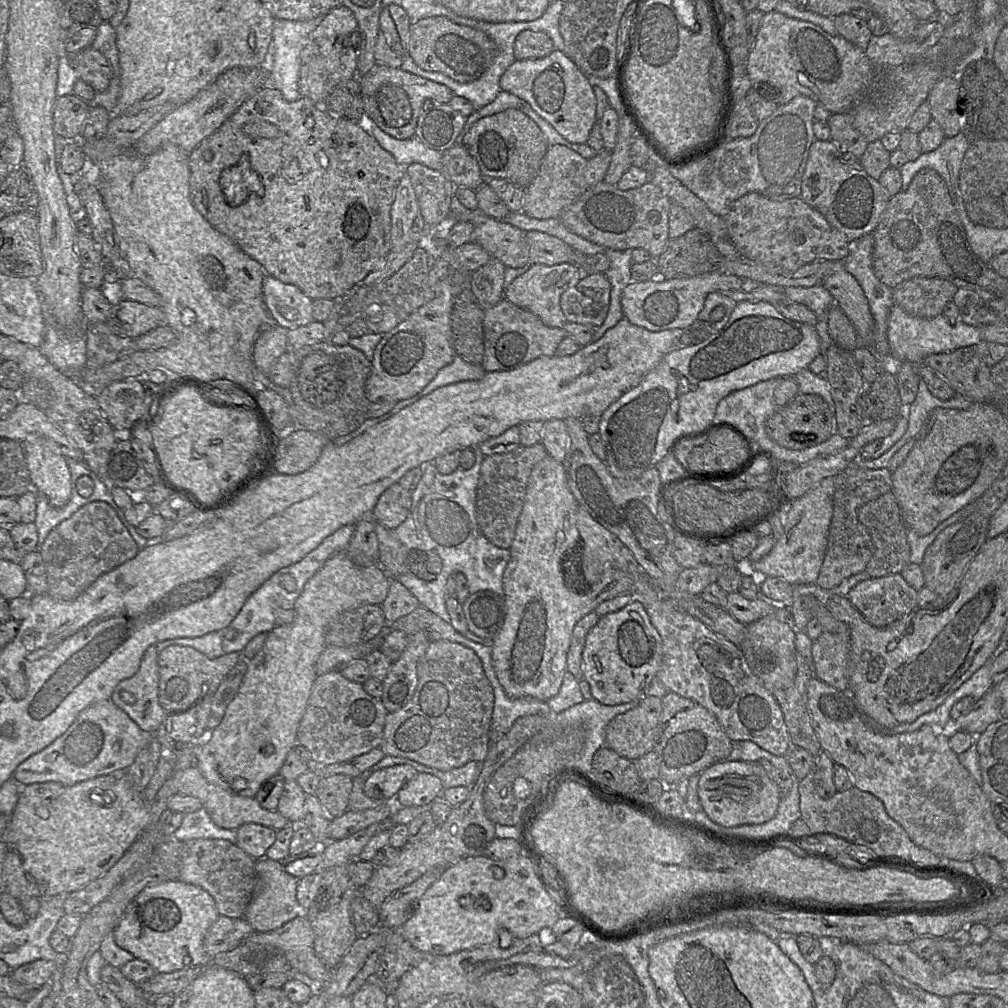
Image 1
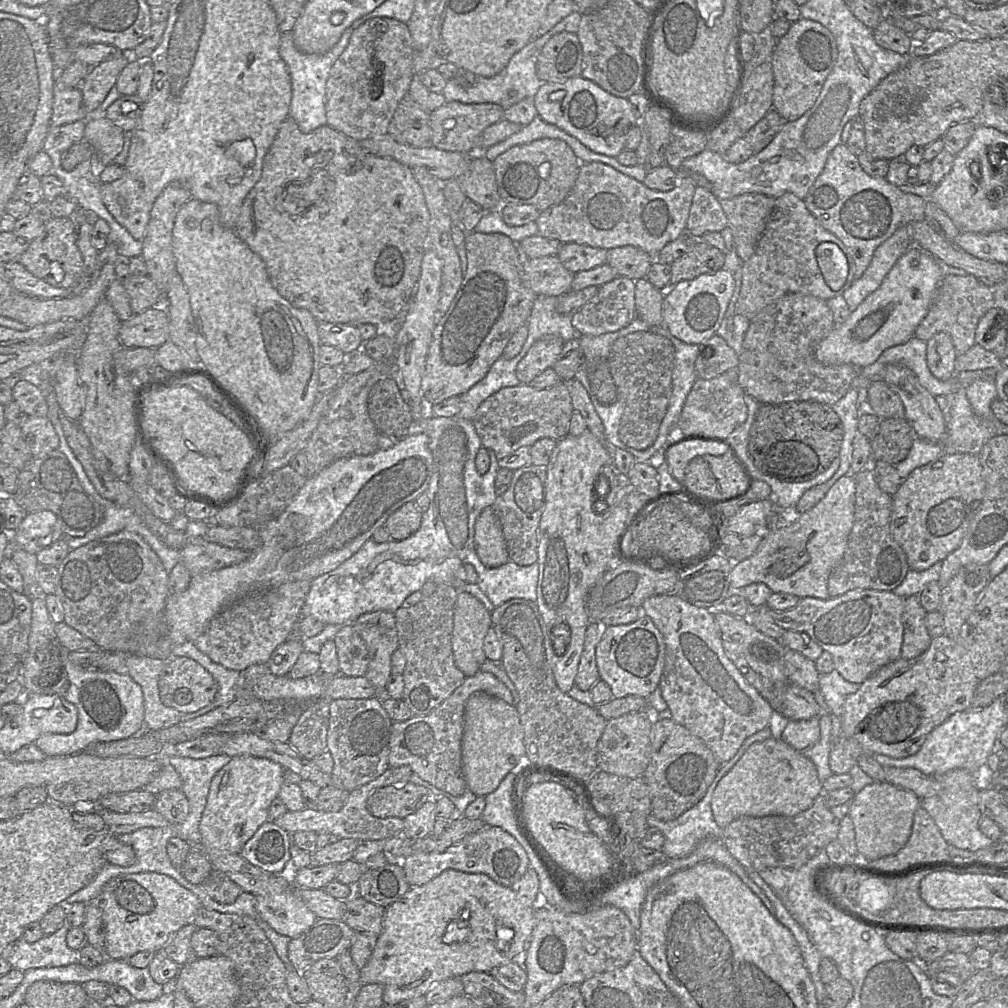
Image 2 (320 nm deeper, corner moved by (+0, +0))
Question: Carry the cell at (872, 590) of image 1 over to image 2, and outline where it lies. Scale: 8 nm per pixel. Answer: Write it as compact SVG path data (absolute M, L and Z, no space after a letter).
M920 595L905 598L902 621L904 625L901 657L913 658L925 652L932 641L926 626L927 611L921 604Z

